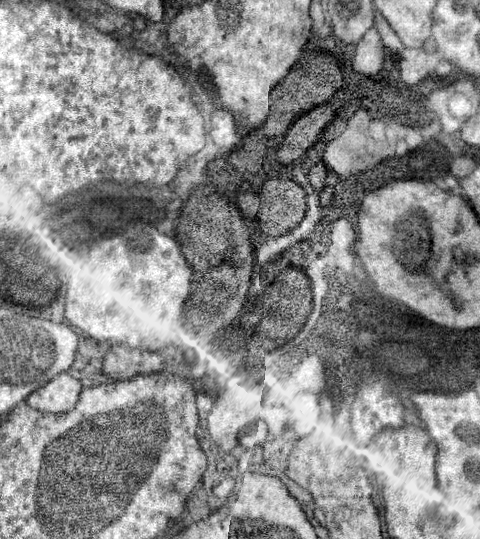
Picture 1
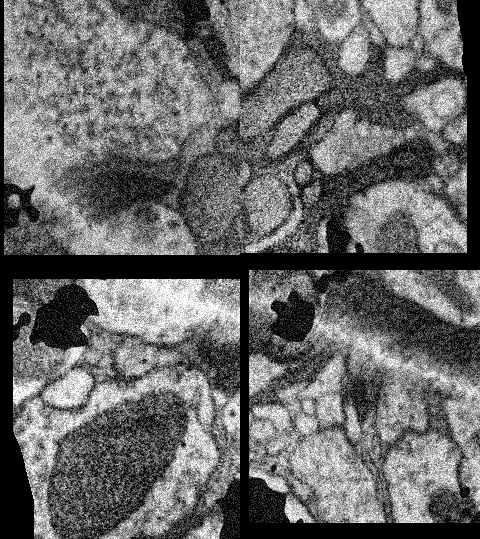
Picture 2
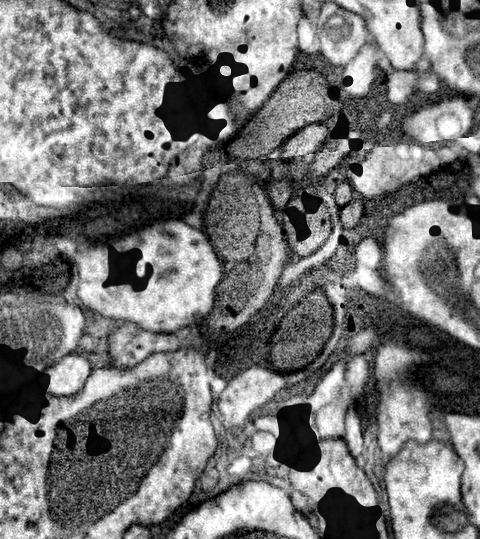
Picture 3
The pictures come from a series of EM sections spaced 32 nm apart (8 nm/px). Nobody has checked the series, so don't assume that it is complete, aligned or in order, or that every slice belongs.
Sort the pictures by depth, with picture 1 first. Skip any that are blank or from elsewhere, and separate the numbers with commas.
1, 2, 3

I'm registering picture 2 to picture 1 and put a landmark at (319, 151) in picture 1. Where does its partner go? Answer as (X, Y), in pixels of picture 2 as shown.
(303, 149)

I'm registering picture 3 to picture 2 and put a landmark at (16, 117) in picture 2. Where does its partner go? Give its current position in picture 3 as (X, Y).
(2, 136)

